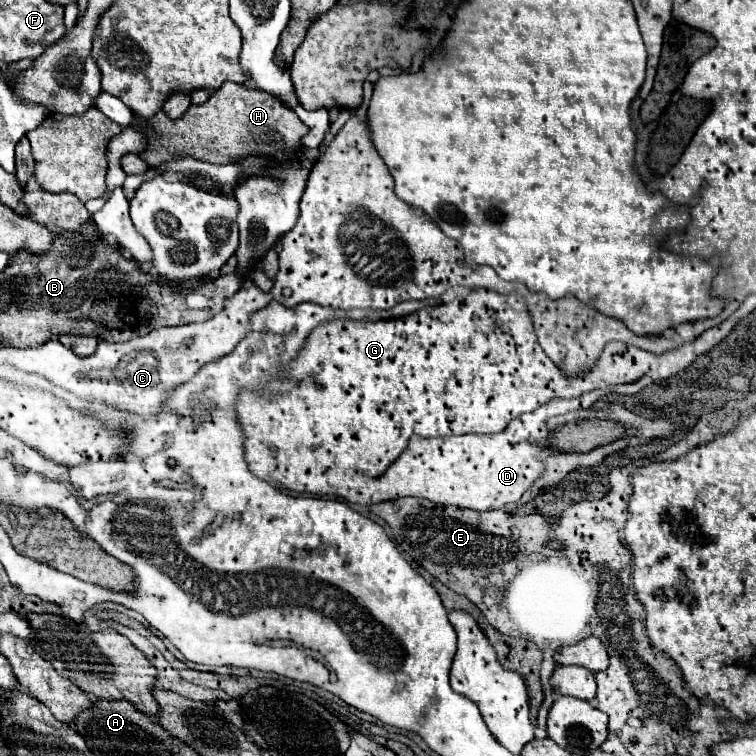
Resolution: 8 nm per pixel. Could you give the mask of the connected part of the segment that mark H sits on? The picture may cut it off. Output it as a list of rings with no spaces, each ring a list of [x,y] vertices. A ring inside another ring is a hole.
[[[226,82],[224,86],[214,90],[212,96],[204,104],[198,104],[198,106],[192,104],[184,112],[182,118],[170,120],[160,110],[150,120],[142,120],[142,118],[134,116],[130,126],[146,136],[146,148],[138,156],[148,166],[158,166],[158,164],[166,162],[168,156],[172,156],[172,154],[188,154],[192,158],[198,158],[198,160],[204,160],[210,164],[228,164],[228,162],[236,162],[240,156],[262,156],[262,154],[266,154],[268,158],[274,158],[276,154],[294,158],[300,152],[300,138],[308,132],[306,126],[300,122],[300,118],[290,108],[286,108],[278,98],[270,96],[268,92],[262,92],[256,88],[246,88],[236,82]]]

